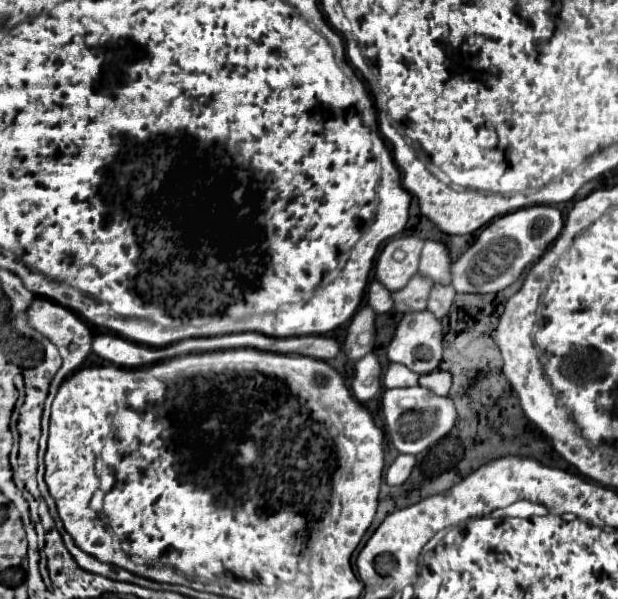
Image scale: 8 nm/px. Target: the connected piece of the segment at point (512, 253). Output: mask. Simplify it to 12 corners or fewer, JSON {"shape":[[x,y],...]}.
{"shape":[[561,211],[491,221],[453,263],[457,293],[499,293],[549,249]]}

